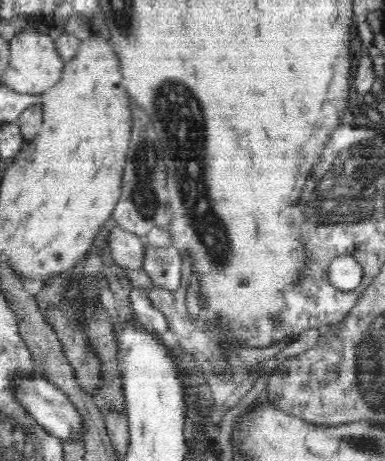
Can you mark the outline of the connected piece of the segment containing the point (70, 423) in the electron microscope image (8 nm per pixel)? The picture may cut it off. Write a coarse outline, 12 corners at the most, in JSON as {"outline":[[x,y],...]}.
{"outline":[[44,375],[23,378],[17,399],[49,434],[85,434],[81,412]]}

